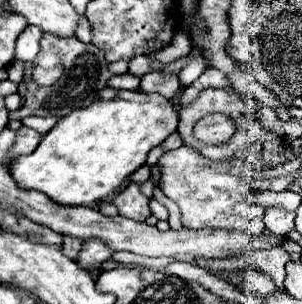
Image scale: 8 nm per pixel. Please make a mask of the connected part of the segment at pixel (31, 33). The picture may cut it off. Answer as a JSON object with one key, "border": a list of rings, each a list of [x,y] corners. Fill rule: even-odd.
{"border":[[[28,26],[16,42],[16,58],[22,62],[32,62],[40,50],[40,38],[42,38],[42,30],[38,30],[36,26]]]}

